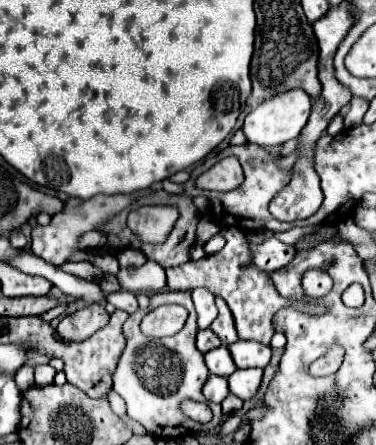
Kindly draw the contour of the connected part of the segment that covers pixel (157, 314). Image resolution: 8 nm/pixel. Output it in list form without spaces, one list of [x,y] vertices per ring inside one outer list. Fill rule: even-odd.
[[[171,304],[171,306],[159,306],[151,310],[143,318],[143,334],[149,338],[163,338],[177,334],[187,320],[187,310],[183,306]]]

